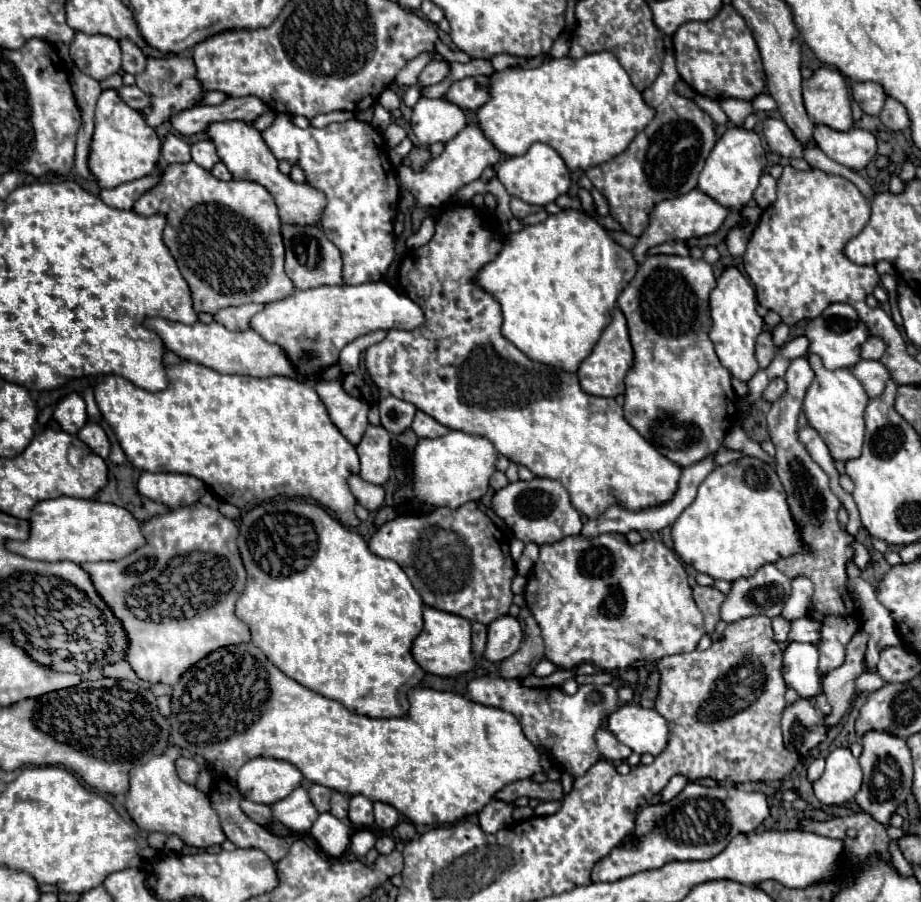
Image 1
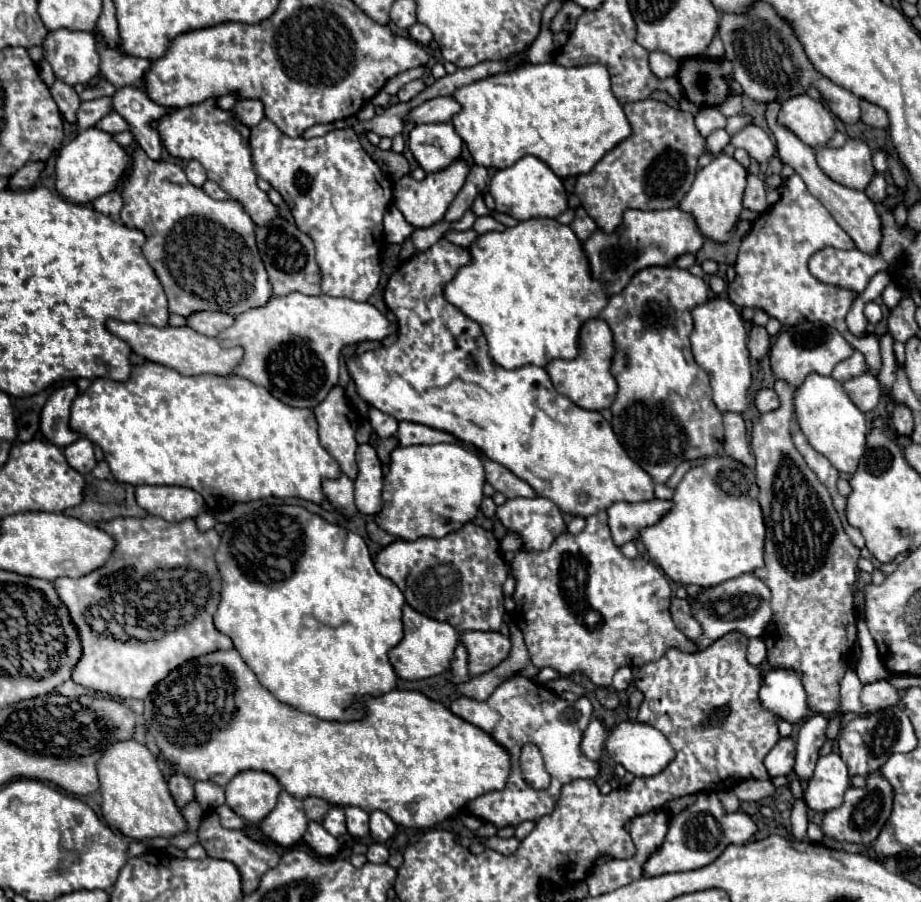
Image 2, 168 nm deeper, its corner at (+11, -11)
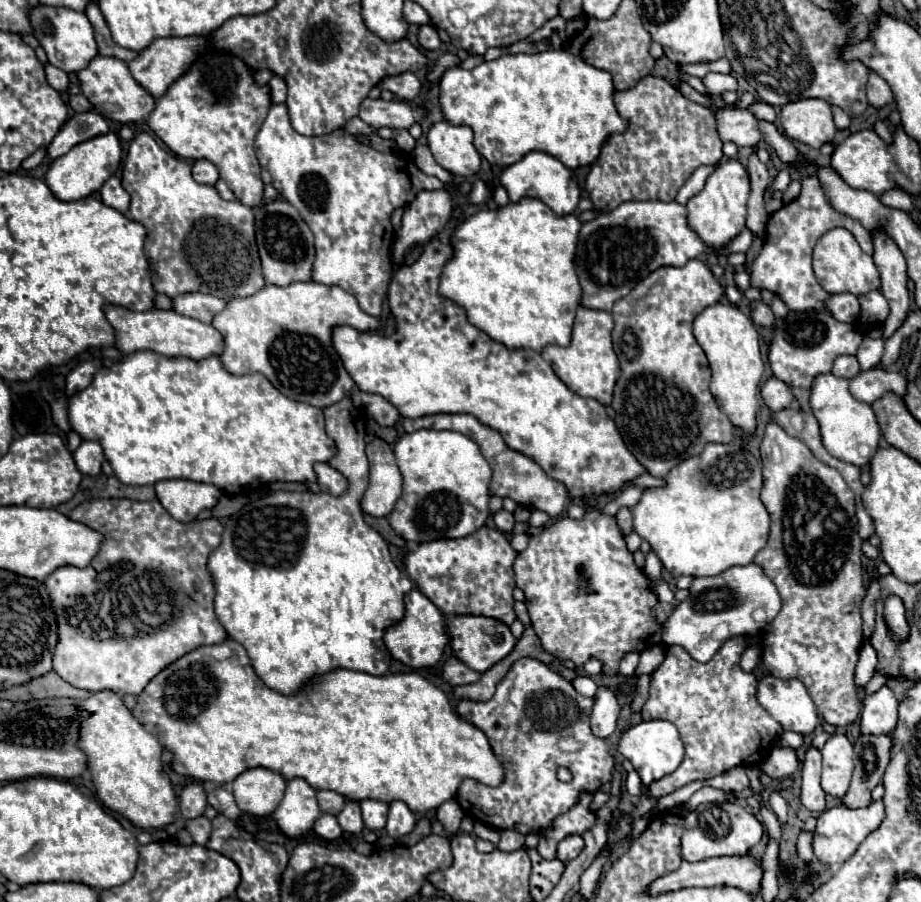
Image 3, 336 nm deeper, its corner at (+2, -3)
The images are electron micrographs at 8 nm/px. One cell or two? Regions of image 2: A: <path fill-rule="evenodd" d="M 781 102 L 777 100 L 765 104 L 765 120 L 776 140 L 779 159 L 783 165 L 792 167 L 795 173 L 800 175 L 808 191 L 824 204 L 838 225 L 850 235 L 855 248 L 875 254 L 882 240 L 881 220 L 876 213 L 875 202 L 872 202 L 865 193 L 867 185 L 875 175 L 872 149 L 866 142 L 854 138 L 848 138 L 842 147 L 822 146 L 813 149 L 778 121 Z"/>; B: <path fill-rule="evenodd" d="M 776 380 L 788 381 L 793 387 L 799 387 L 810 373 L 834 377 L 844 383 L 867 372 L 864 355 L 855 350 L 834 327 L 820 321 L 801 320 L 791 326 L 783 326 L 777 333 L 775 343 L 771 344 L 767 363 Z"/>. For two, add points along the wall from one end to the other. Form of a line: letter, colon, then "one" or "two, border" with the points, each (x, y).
A: two, border (815, 149), (814, 153), (817, 164), (824, 173), (841, 184), (864, 191)
B: two, border (855, 352), (842, 360), (831, 371), (831, 375)

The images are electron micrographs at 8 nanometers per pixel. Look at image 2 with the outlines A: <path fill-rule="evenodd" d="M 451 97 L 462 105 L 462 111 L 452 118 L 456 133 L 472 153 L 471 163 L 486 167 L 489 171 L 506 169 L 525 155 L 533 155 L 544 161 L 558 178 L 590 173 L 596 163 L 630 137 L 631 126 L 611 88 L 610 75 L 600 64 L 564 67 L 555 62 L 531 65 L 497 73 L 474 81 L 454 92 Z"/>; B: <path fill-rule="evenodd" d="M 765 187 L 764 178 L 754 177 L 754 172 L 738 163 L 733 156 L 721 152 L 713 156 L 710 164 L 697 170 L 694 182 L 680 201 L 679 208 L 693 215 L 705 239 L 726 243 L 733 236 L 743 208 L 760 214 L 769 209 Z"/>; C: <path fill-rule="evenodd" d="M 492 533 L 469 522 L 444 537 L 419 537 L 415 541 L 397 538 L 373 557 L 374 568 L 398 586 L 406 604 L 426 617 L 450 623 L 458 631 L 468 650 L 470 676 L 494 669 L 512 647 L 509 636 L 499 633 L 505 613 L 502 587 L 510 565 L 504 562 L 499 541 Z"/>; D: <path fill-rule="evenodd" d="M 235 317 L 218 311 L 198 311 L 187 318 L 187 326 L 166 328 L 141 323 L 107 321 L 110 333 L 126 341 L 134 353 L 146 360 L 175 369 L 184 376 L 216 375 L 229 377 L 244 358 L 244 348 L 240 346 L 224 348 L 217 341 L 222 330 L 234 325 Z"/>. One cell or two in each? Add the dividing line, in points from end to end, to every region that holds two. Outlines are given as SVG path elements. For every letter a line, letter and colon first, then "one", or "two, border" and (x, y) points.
A: one
B: two, border (750, 171), (746, 177), (746, 186), (743, 190), (743, 207)
C: two, border (498, 632), (496, 630), (471, 629), (465, 630), (460, 635)
D: two, border (186, 326), (201, 333), (216, 338)

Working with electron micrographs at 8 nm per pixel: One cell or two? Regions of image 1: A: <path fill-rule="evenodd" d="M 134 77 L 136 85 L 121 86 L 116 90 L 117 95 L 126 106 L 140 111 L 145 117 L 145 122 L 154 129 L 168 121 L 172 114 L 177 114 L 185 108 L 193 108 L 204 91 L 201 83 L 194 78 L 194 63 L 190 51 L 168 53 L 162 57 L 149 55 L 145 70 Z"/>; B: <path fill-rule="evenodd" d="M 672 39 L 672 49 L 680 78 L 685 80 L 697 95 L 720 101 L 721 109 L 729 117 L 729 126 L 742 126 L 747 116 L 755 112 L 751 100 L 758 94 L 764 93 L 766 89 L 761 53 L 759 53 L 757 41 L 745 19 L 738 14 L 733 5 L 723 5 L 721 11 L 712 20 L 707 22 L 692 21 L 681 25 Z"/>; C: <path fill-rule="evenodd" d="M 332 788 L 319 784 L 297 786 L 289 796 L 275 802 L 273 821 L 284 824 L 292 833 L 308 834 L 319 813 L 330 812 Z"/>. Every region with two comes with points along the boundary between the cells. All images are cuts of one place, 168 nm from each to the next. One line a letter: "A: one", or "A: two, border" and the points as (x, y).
A: two, border (136, 84), (150, 102), (151, 109), (144, 115)
B: two, border (719, 100), (735, 97), (750, 101)
C: two, border (307, 786), (310, 801), (319, 812)

